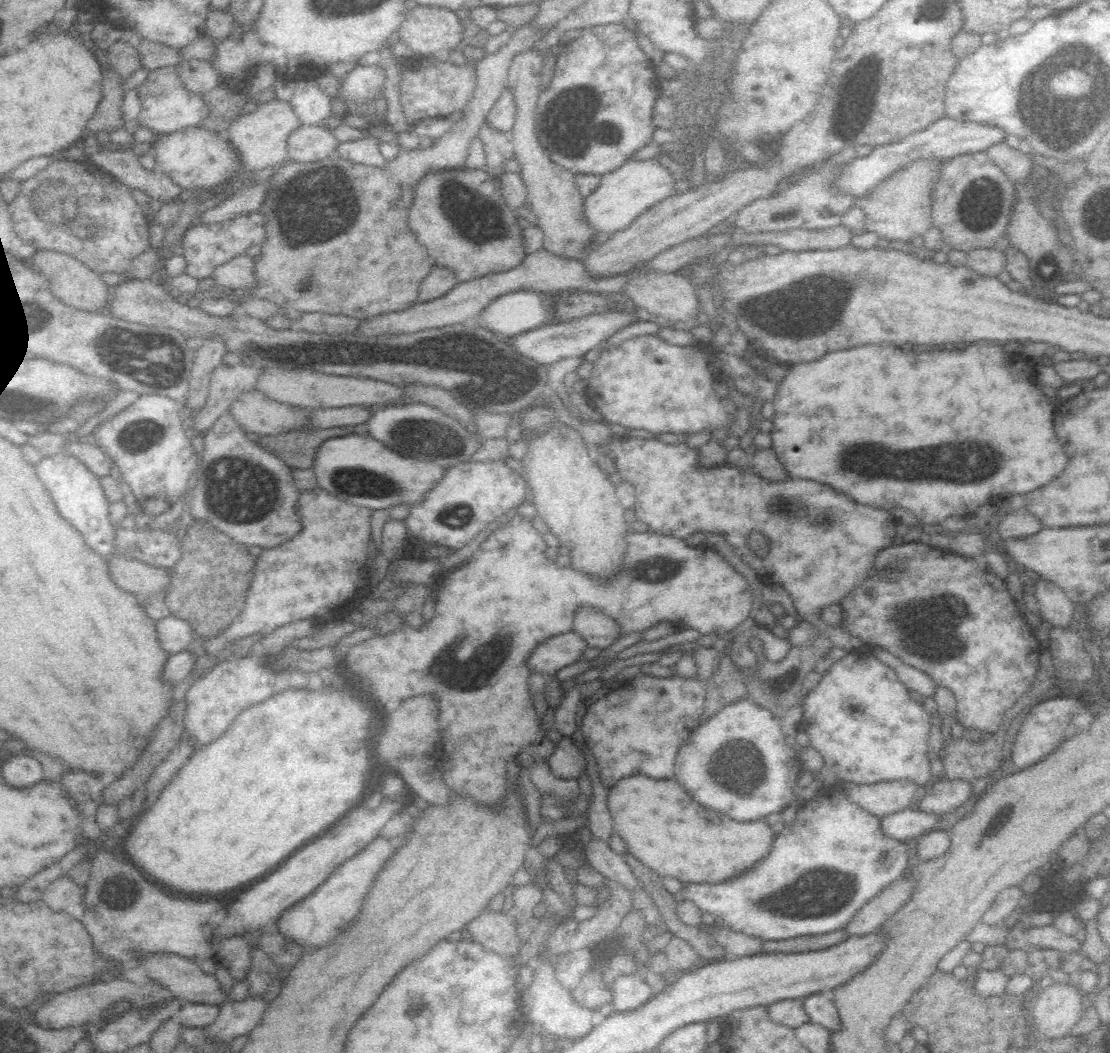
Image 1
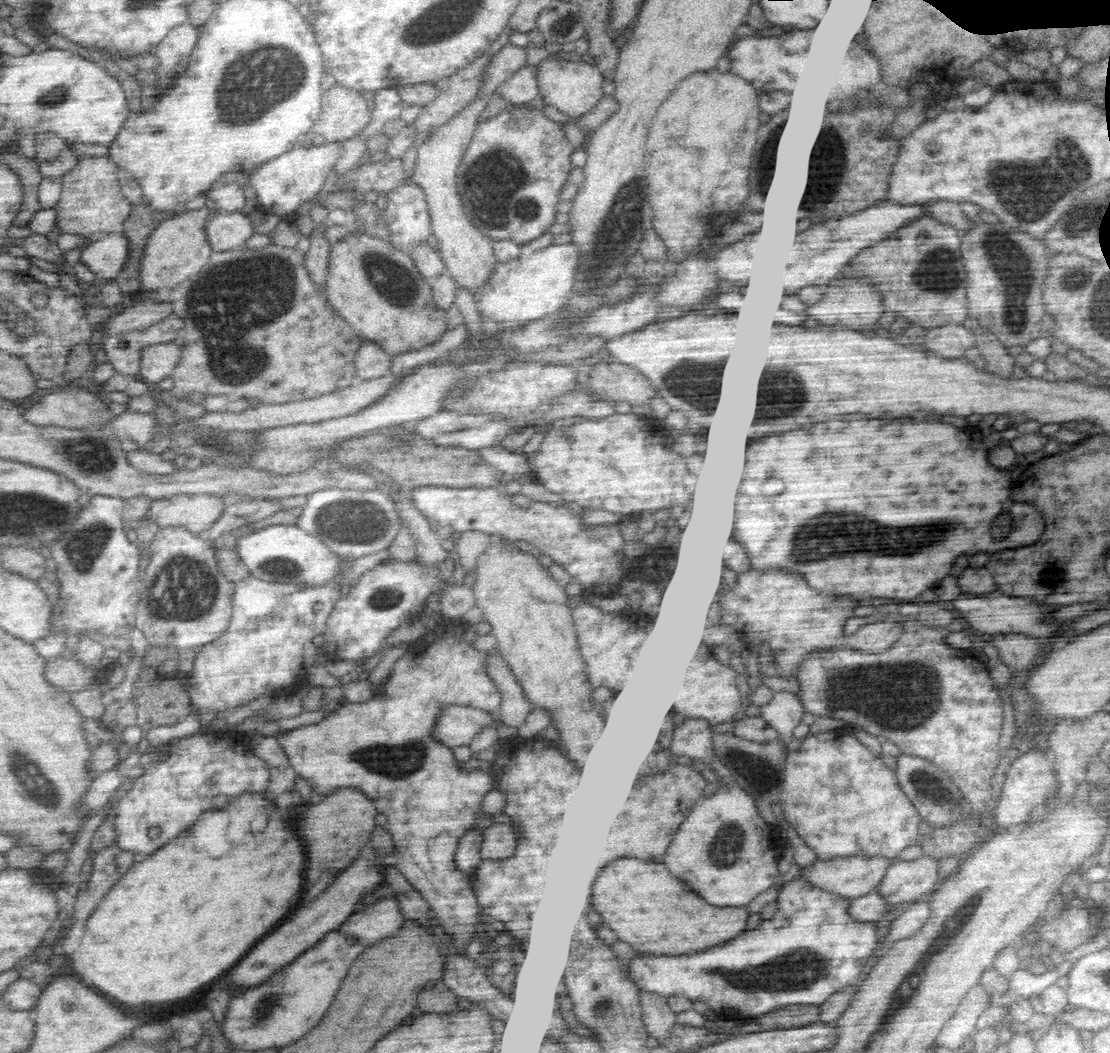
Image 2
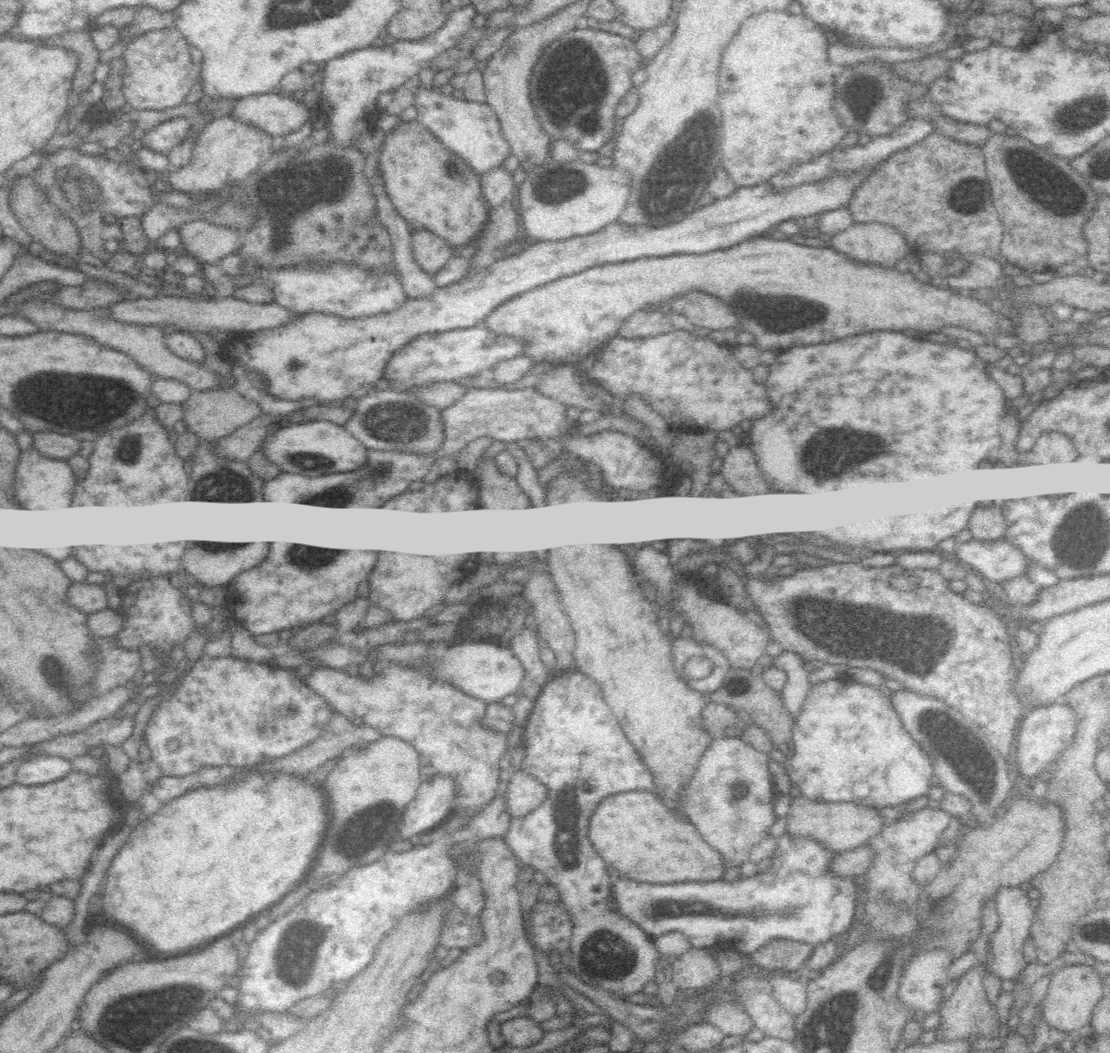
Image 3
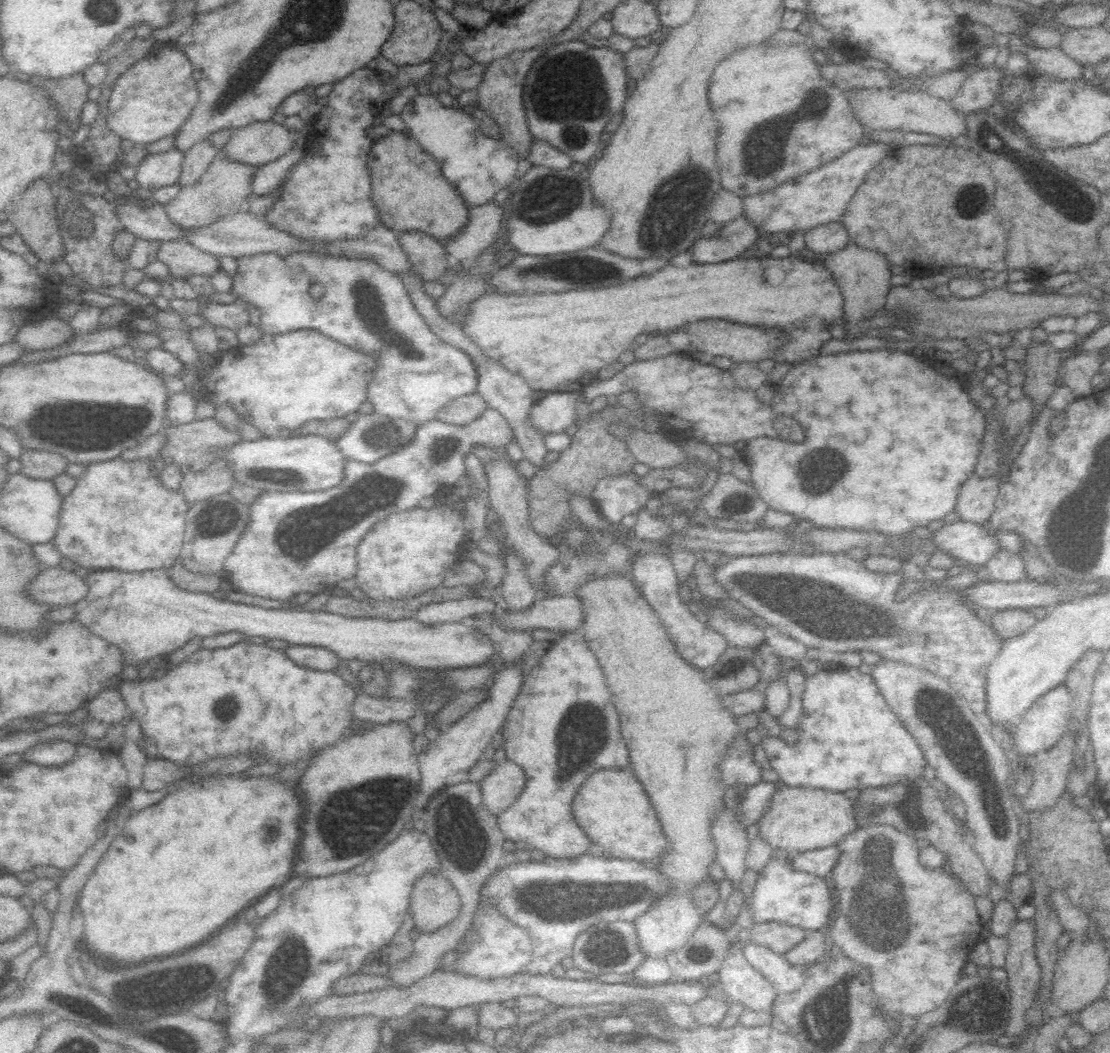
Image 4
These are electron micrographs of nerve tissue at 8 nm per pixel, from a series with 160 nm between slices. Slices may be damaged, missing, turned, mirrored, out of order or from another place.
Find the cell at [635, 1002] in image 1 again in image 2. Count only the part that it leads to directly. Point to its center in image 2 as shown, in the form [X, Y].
[552, 806]

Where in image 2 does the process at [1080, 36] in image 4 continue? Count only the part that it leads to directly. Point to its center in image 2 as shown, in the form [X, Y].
[1098, 75]

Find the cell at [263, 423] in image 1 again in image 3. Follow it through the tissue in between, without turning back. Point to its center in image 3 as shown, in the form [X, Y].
[213, 415]

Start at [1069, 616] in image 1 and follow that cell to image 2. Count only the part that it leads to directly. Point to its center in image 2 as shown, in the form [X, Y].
[1018, 652]

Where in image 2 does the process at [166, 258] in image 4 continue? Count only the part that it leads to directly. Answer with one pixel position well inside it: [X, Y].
[158, 362]

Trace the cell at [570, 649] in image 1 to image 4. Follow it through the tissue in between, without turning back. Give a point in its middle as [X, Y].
[144, 613]

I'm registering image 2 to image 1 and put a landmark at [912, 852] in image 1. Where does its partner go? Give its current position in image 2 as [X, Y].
[901, 920]

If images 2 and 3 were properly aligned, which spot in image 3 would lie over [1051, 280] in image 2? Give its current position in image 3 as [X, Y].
[1082, 212]

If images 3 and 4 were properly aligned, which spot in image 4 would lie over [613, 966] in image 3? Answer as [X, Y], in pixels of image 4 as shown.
[612, 949]

